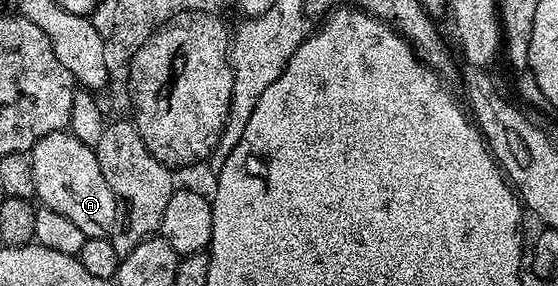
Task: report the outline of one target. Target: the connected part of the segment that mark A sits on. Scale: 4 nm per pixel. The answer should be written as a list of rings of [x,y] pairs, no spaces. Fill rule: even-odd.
[[[64,130],[41,138],[29,155],[38,203],[49,210],[57,210],[57,214],[65,214],[65,218],[74,222],[87,237],[110,237],[117,206],[113,190],[98,165],[95,149],[81,142],[71,131]]]

